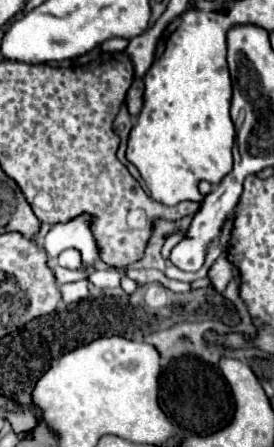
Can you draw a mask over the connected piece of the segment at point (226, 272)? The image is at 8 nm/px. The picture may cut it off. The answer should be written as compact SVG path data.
M226 254L220 256L220 258L212 264L212 268L210 268L210 272L208 272L208 280L210 280L210 286L212 286L218 294L224 292L224 288L226 288L228 282L232 280L232 264L226 260Z

